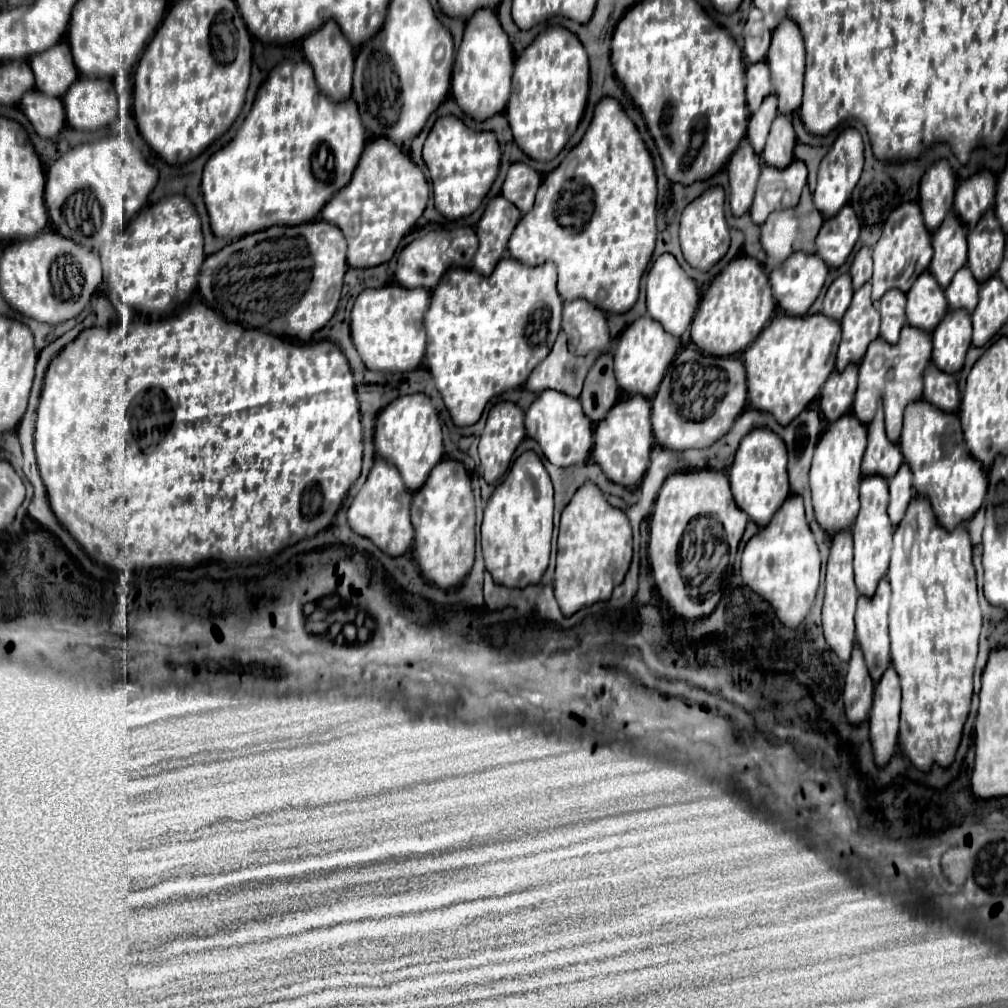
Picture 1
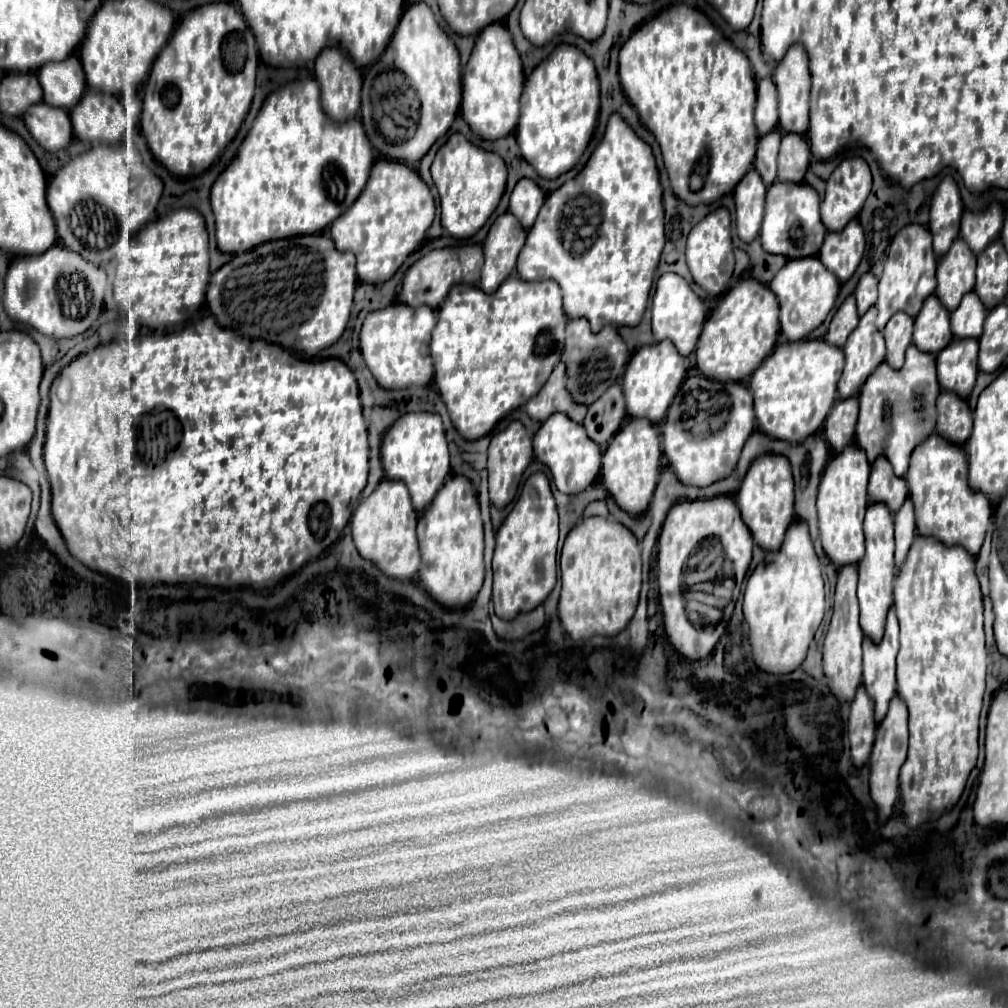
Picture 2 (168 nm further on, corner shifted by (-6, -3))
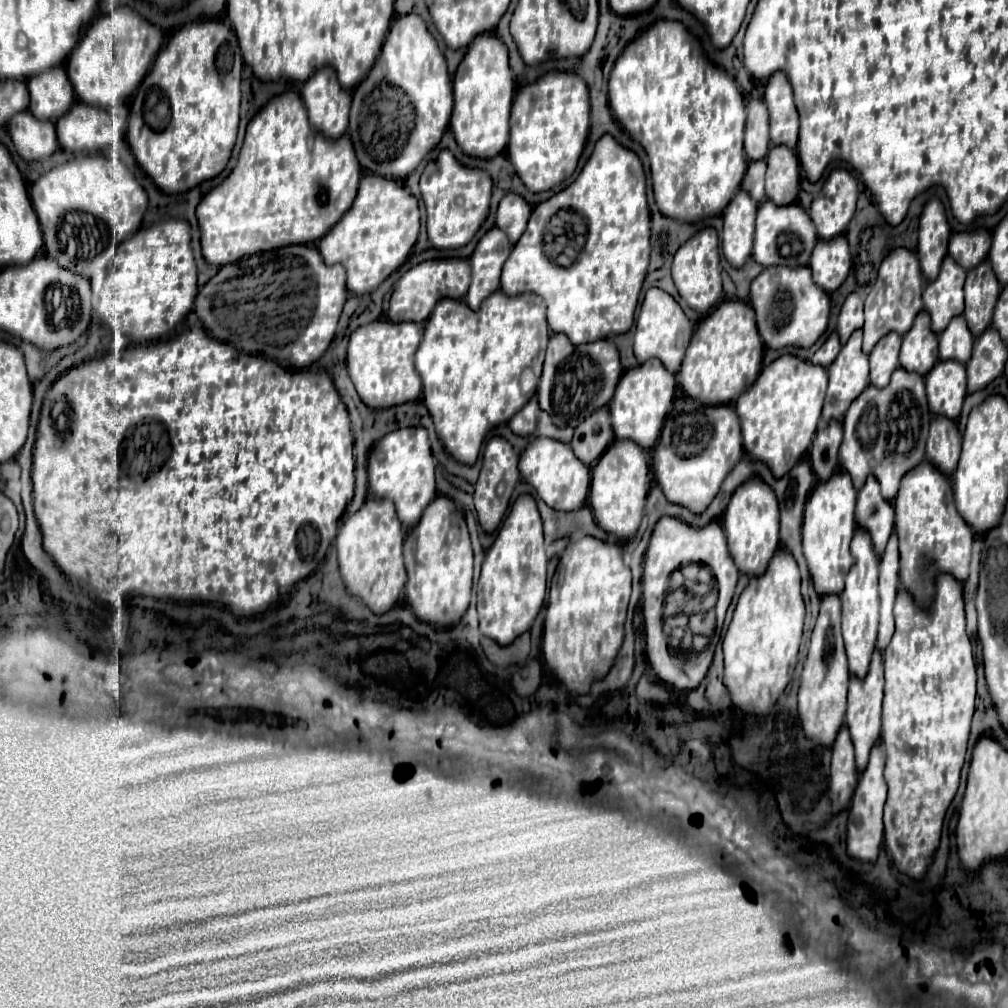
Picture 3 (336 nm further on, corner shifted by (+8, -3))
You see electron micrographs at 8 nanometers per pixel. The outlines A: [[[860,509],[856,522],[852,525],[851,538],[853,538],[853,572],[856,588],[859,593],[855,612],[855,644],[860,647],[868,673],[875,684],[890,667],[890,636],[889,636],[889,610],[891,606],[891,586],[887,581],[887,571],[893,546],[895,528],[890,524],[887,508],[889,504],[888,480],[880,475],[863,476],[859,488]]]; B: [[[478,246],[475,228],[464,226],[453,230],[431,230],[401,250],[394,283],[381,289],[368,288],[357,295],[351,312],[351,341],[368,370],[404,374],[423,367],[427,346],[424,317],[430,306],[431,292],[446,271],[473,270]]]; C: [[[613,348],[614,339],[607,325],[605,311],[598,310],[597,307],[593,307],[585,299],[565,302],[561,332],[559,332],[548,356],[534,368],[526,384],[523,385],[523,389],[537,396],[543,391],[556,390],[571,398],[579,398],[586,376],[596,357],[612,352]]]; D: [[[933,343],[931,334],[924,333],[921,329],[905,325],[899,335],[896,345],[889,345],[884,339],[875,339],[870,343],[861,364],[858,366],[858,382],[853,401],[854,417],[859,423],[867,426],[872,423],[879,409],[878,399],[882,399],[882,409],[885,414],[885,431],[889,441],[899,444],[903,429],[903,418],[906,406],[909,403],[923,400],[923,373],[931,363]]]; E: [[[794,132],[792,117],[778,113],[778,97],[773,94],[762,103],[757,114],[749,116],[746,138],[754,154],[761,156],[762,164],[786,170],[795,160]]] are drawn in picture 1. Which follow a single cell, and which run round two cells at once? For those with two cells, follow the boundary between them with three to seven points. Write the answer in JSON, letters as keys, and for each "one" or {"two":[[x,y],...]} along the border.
{"A":{"two":[[886,578],[884,577],[877,584],[871,597],[859,596]]},"B":{"two":[[395,283],[406,288],[425,288],[430,292]]},"C":{"two":[[561,332],[566,335],[566,345],[571,353],[585,357],[592,352],[596,356]]},"D":"one","E":{"two":[[779,114],[770,125],[761,155]]}}

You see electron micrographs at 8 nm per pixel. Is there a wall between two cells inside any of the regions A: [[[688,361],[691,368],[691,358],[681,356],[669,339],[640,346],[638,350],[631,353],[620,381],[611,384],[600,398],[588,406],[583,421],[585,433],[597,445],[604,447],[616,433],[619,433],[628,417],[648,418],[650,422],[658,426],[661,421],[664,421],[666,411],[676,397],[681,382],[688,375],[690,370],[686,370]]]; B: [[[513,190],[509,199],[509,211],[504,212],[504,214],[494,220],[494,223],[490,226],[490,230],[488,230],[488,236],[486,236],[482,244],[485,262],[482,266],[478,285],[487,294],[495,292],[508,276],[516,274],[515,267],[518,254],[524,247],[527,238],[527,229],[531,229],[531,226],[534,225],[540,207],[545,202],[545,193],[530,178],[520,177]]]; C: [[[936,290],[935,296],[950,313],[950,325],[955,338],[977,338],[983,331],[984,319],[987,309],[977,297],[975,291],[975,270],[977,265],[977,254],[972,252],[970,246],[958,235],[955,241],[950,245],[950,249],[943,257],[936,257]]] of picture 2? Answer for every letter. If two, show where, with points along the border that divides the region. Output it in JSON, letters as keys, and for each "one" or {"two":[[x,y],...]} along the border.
{"A":{"two":[[620,381],[626,414],[628,416]]},"B":{"two":[[510,211],[518,221],[526,229]]},"C":{"two":[[974,290],[970,289],[961,298],[959,304],[950,310]]}}

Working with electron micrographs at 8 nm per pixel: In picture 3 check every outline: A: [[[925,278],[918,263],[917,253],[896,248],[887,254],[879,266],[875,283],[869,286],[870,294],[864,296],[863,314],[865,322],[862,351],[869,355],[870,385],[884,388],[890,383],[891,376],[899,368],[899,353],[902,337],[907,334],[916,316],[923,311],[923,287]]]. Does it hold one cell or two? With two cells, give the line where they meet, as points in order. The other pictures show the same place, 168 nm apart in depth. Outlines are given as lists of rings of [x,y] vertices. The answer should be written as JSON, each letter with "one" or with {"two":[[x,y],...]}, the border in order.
{"A":{"two":[[902,336],[895,331],[890,331],[871,349],[869,355]]}}

